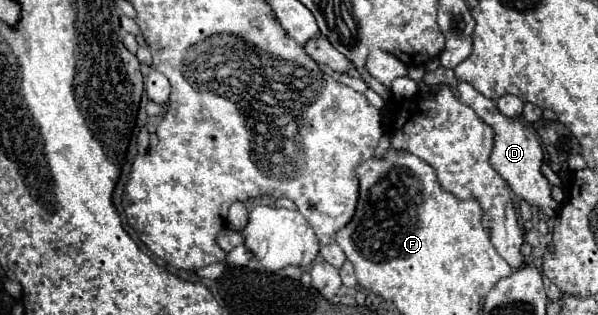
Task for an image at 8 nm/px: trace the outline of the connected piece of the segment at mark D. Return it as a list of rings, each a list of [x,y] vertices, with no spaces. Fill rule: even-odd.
[[[460,81],[458,83],[458,93],[460,93],[460,99],[472,107],[478,117],[482,121],[486,121],[490,127],[494,127],[494,149],[492,149],[492,155],[490,155],[490,163],[492,167],[506,179],[506,183],[510,185],[510,189],[520,197],[524,199],[526,203],[530,203],[532,207],[540,209],[546,217],[554,217],[560,209],[560,203],[556,203],[552,199],[552,185],[548,183],[548,179],[542,175],[542,163],[544,163],[544,151],[537,135],[518,119],[510,119],[510,117],[504,117],[502,113],[498,113],[498,107],[496,107],[496,101],[494,99],[488,99],[484,97],[480,91],[476,91],[470,83],[466,81]]]

